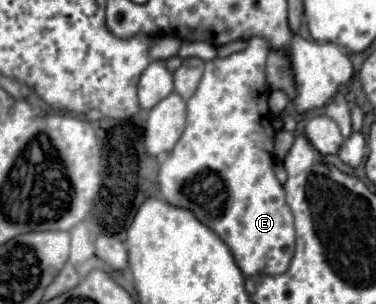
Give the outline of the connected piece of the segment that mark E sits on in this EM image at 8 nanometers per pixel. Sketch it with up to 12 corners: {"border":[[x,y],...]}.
{"border":[[268,42],[206,62],[160,164],[244,276],[282,274]]}

